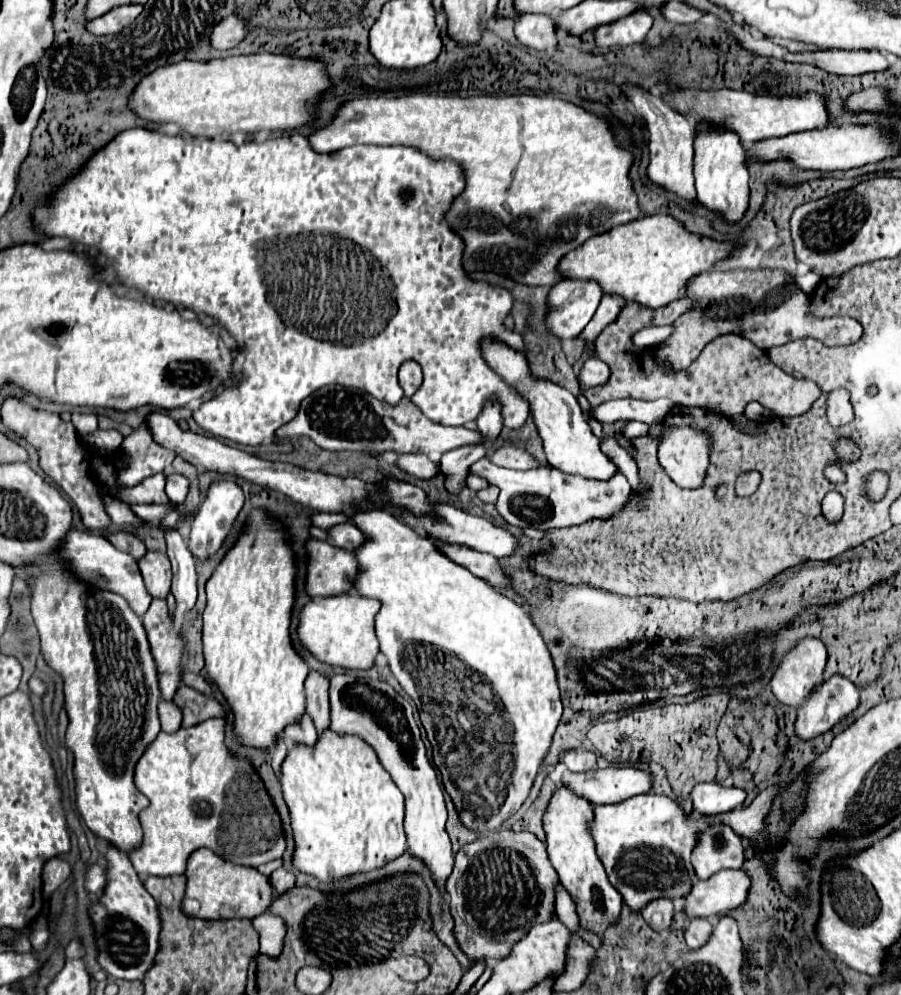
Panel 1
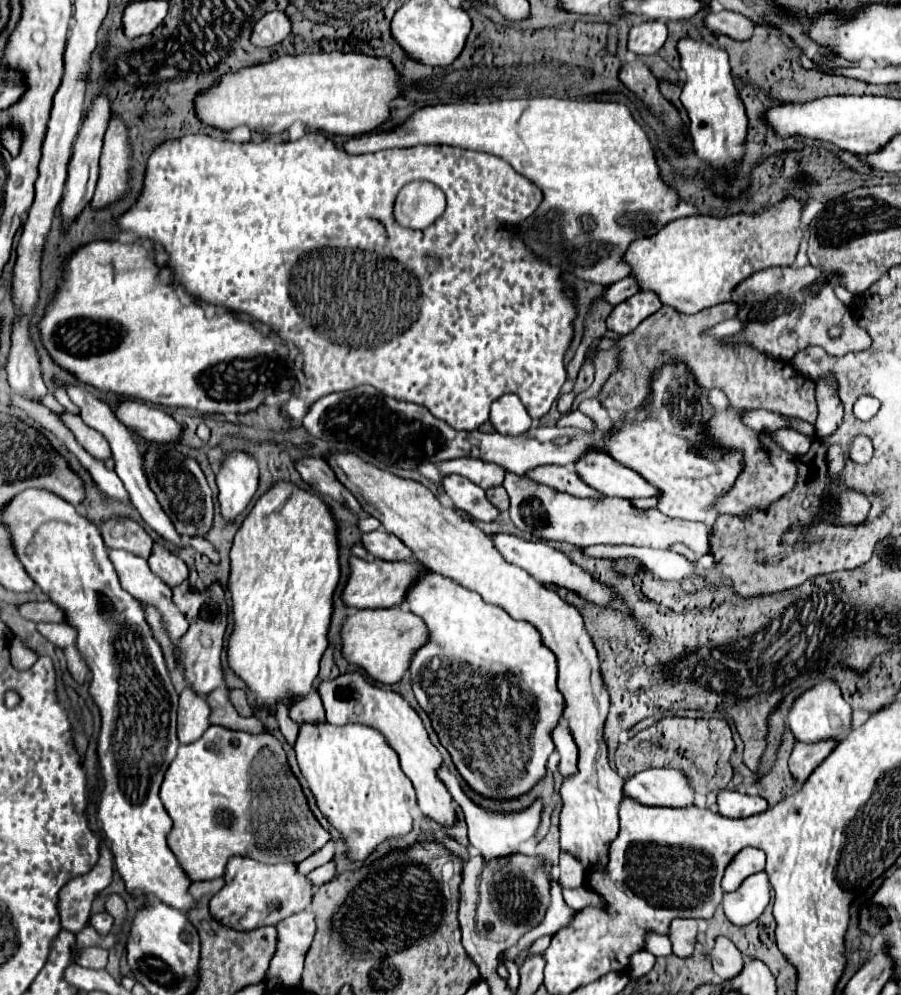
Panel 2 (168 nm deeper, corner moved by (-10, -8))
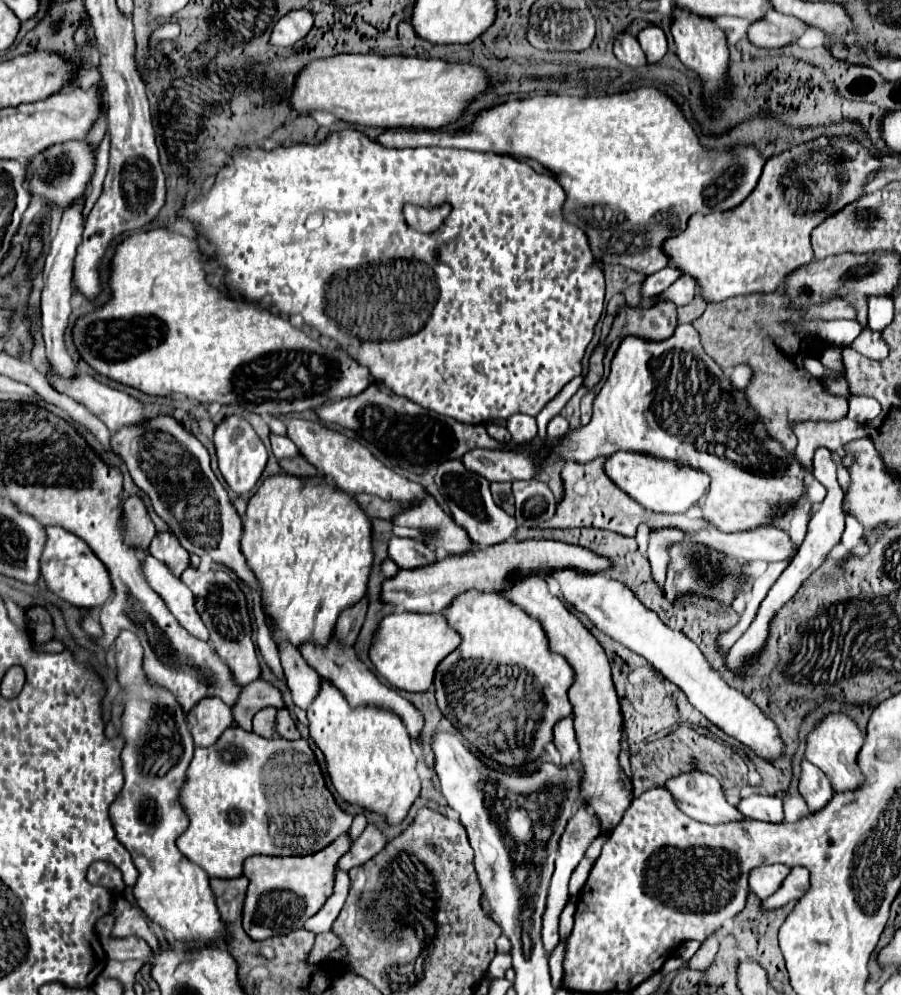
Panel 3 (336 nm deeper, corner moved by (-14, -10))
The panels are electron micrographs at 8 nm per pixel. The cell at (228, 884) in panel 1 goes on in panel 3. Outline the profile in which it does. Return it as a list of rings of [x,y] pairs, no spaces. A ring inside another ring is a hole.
[[[349,833],[337,837],[335,843],[325,849],[305,855],[305,857],[263,857],[253,855],[245,861],[245,877],[249,879],[245,909],[243,909],[243,929],[251,939],[269,939],[275,935],[287,935],[305,925],[305,921],[315,915],[323,903],[333,895],[337,861],[351,847]]]

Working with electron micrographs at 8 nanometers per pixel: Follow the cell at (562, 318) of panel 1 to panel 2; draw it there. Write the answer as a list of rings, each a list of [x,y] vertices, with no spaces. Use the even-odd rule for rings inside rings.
[[[625,277],[623,281],[617,281],[617,283],[611,283],[607,289],[605,289],[605,301],[611,303],[611,305],[617,305],[625,299],[629,299],[631,295],[635,295],[639,289],[637,289],[637,283],[633,277]]]

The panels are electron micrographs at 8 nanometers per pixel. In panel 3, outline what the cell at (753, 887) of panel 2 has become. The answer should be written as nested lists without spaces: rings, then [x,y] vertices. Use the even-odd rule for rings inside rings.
[[[795,867],[791,871],[791,875],[783,881],[781,889],[763,901],[763,909],[771,911],[771,909],[779,909],[779,907],[787,905],[789,901],[797,901],[803,897],[803,891],[807,891],[807,887],[809,887],[807,867]]]

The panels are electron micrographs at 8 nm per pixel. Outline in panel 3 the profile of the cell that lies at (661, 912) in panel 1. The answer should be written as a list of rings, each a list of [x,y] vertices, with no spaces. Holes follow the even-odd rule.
[[[715,937],[705,939],[705,941],[701,943],[699,951],[691,957],[689,967],[691,967],[691,969],[695,969],[695,971],[705,971],[707,967],[711,967],[711,963],[713,963],[713,959],[715,959],[717,951],[719,951],[719,941],[717,941]]]

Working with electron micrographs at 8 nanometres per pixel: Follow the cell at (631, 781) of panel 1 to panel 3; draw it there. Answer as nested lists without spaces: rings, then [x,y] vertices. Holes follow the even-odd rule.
[[[703,771],[683,773],[665,785],[677,799],[679,807],[703,823],[729,823],[747,819],[737,807],[729,805],[719,781]]]

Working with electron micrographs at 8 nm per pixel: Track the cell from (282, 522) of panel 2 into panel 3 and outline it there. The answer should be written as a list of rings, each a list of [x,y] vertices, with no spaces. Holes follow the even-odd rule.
[[[279,473],[263,479],[247,503],[241,551],[263,587],[261,597],[265,611],[277,623],[277,631],[273,635],[275,643],[289,639],[295,647],[299,647],[305,641],[313,641],[317,645],[325,645],[329,641],[339,613],[365,595],[373,567],[371,535],[371,517],[359,507],[355,497],[337,489],[337,485],[327,481],[323,475],[295,477]]]

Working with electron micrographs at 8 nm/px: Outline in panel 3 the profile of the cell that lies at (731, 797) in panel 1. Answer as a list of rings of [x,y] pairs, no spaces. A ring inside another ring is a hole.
[[[753,793],[745,799],[741,799],[741,803],[737,807],[749,819],[771,821],[771,823],[783,823],[785,821],[783,803],[779,797],[763,797],[763,795]]]

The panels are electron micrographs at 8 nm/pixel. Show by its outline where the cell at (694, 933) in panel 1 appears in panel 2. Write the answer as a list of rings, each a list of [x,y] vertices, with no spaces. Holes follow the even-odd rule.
[[[727,937],[715,939],[715,947],[709,953],[709,959],[711,959],[713,971],[721,979],[731,979],[743,969],[743,955]]]

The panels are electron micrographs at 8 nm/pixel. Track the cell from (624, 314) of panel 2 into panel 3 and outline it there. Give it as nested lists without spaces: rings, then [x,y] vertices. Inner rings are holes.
[[[683,275],[667,291],[659,295],[659,301],[669,299],[675,305],[687,305],[693,301],[693,297],[695,297],[695,279],[691,279],[691,275]]]

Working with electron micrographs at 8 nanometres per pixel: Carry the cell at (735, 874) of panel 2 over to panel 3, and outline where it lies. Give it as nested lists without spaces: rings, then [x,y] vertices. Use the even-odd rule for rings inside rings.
[[[767,865],[751,871],[749,875],[749,887],[753,893],[757,893],[761,899],[767,899],[767,895],[775,893],[779,889],[779,883],[791,873],[791,867],[783,865]]]

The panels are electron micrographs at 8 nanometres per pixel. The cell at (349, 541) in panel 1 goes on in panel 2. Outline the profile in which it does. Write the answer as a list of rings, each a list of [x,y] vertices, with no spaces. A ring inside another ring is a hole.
[[[385,529],[365,533],[361,537],[361,545],[375,559],[385,559],[385,561],[407,561],[407,559],[413,559],[413,551],[401,539],[397,539],[393,533],[387,533]]]

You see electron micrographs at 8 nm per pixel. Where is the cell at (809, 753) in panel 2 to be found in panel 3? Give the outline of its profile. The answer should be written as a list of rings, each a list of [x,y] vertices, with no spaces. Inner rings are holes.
[[[803,760],[801,767],[801,781],[799,781],[798,789],[803,799],[807,801],[811,813],[821,811],[827,805],[827,801],[831,801],[831,795],[833,795],[831,783],[827,775],[809,761]]]

